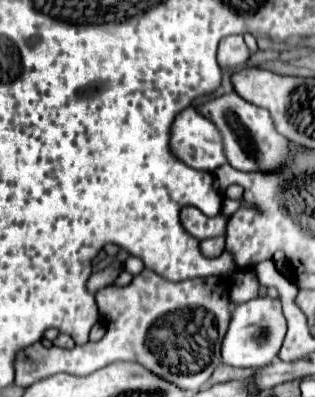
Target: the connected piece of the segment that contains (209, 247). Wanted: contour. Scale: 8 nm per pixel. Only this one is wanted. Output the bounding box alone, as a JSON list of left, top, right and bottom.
[200,236,226,256]

